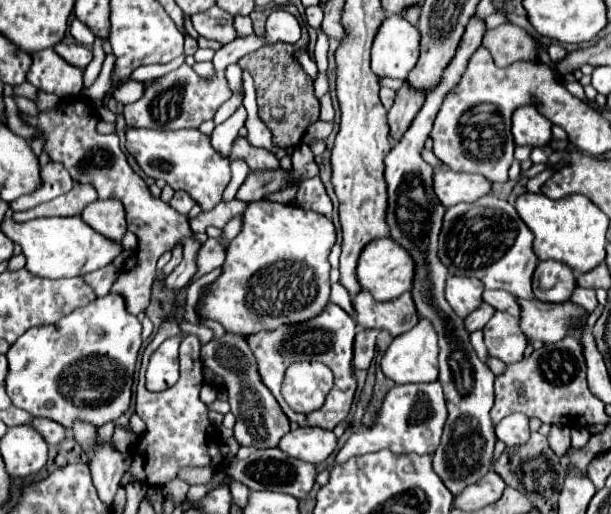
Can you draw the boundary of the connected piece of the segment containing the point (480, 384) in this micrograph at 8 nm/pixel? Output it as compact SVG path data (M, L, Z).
M471 17L461 45L445 69L445 77L441 79L441 85L433 89L433 93L427 95L425 105L413 119L411 127L403 135L403 139L391 149L391 153L385 157L385 181L387 181L387 193L389 193L389 209L387 209L387 225L391 229L391 239L399 241L403 249L407 249L409 255L413 255L415 263L415 275L413 275L413 287L411 297L419 311L421 319L429 319L439 333L439 383L443 385L445 401L449 419L445 423L445 431L441 437L441 445L433 455L433 469L443 479L447 489L457 495L467 485L477 483L489 469L491 469L491 457L493 457L493 445L497 441L493 423L489 421L489 411L493 407L493 379L495 375L491 369L477 357L473 345L469 343L469 331L465 329L463 317L457 317L453 313L451 305L445 301L445 281L447 271L445 265L441 265L441 259L437 257L437 237L441 231L441 221L445 215L445 207L441 201L437 201L437 195L433 193L433 167L423 161L421 151L423 145L431 133L435 115L445 99L445 95L457 85L461 79L469 57L473 55L473 49L481 45L481 39L485 35L487 27L483 19Z

